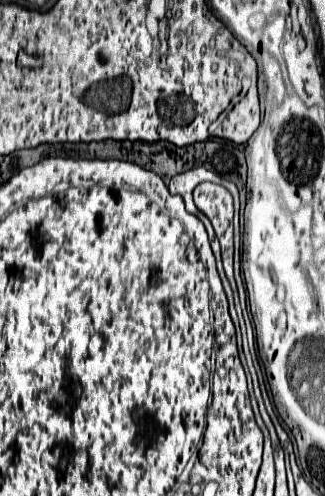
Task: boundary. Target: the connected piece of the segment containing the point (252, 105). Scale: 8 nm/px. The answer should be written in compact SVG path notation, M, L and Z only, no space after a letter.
M251 87L241 103L235 103L227 117L219 123L215 135L233 143L245 143L259 127L259 99L257 89Z

